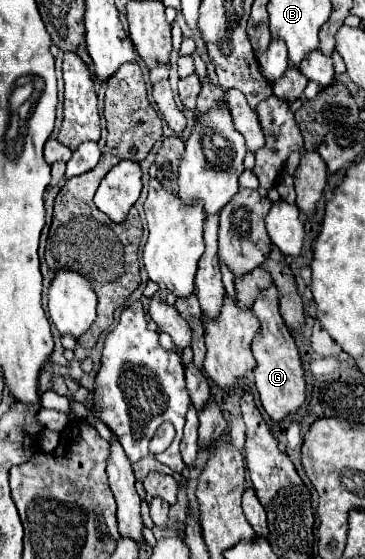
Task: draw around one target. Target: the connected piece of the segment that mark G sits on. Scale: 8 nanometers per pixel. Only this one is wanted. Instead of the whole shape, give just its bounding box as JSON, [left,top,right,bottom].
[251,285,305,423]

